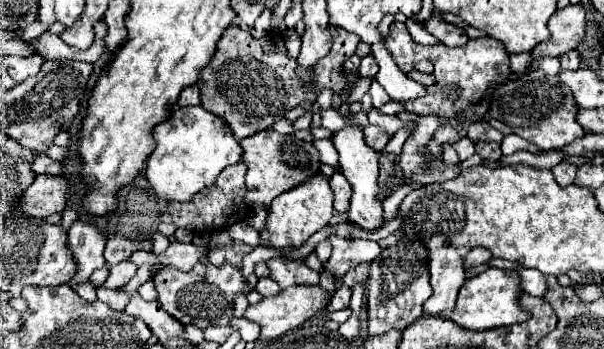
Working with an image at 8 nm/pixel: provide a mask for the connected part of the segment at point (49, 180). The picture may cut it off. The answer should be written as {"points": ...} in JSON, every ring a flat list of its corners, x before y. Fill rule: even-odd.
{"points":[[35,175,35,181,21,195,17,211,29,217,45,217,65,209,67,181,59,175]]}

